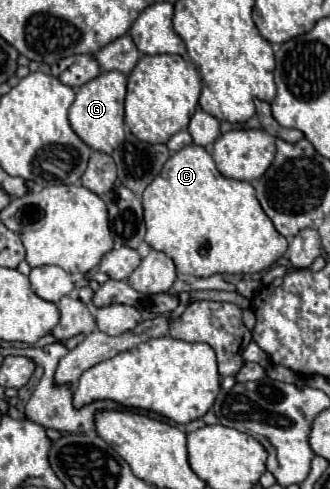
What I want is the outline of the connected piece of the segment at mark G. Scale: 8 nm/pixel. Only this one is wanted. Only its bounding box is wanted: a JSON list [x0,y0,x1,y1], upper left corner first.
[69,70,127,154]

